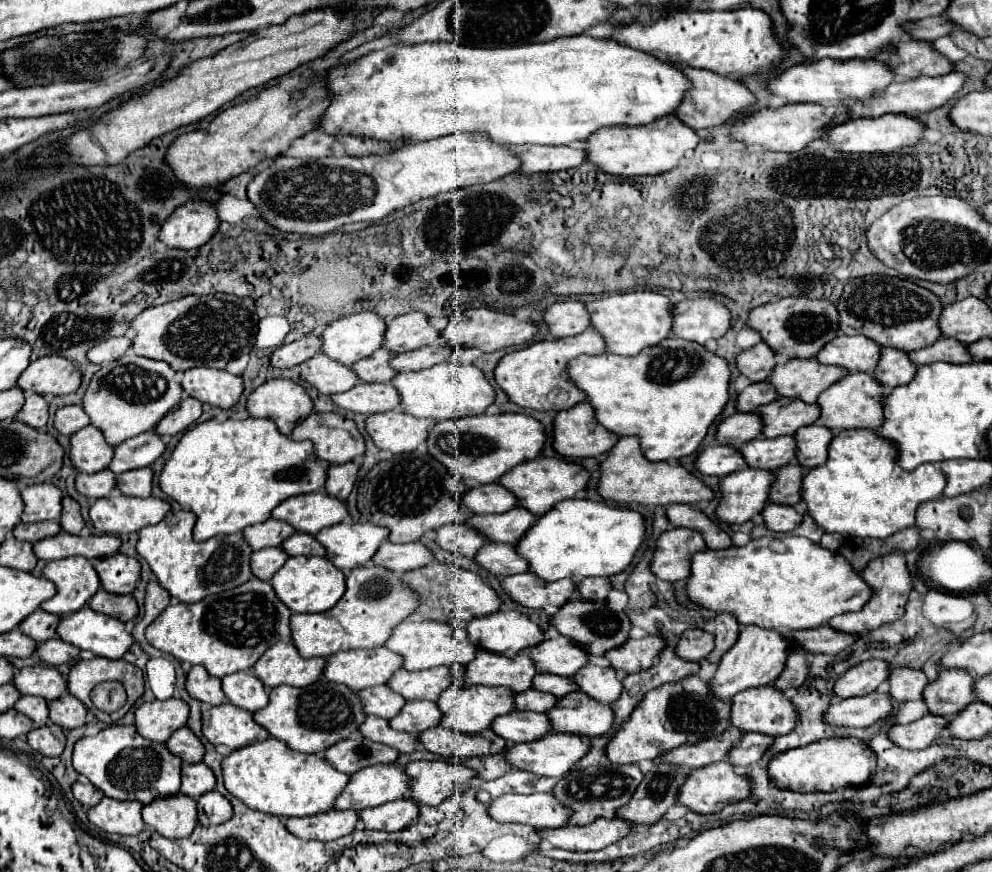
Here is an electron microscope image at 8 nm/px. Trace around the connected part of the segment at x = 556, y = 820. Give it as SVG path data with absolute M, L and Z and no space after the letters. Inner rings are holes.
M503 794L489 806L491 818L497 822L519 822L531 828L561 828L567 824L571 810L553 794Z

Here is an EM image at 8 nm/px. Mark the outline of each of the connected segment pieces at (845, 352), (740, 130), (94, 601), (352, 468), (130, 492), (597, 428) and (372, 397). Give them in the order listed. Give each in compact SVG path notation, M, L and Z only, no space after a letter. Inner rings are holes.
M835 336L819 354L815 356L821 364L841 366L849 372L871 374L879 362L881 346L877 346L867 336Z
M787 104L781 108L765 108L749 118L735 122L731 126L731 134L737 142L745 146L763 146L773 152L799 152L803 150L809 142L821 138L831 126L843 124L851 118L851 112L847 106L821 106L821 104Z
M99 588L99 590L95 592L95 596L87 602L87 606L89 606L91 610L95 610L95 612L113 616L113 618L117 618L117 620L121 620L121 622L135 620L137 612L139 612L133 594L125 594L125 596L109 594L109 592L105 592L103 588Z
M357 462L329 466L327 482L325 482L325 492L329 496L335 496L341 502L345 502L347 496L351 494L351 490L353 490L353 484L355 484L355 478L357 478L357 470L359 470Z
M151 468L129 470L123 474L117 474L117 488L125 496L147 498L147 496L151 496L151 480L153 480Z
M579 402L573 408L563 410L555 416L555 422L553 422L553 448L561 456L567 456L567 458L597 458L601 454L607 454L617 440L619 438L615 434L609 434L595 420L595 412L589 406L589 402Z
M359 382L347 392L333 394L331 400L343 410L361 412L361 414L377 414L399 408L399 394L389 382L387 384Z

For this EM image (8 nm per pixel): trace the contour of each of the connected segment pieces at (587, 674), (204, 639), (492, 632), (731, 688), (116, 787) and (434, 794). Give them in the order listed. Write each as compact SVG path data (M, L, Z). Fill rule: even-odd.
M587 662L587 666L583 666L583 670L577 670L577 674L573 674L571 678L581 692L589 694L593 700L601 704L615 702L615 698L619 698L623 690L621 678L611 666L603 668L603 666L595 666Z
M257 578L223 594L211 594L195 604L167 606L145 630L149 644L175 656L179 662L201 664L211 676L251 670L261 654L279 640L289 640L291 610L277 598L269 582Z
M517 610L475 618L467 624L467 634L479 648L507 654L507 658L513 658L523 648L535 646L543 640L539 626Z
M743 626L735 646L721 658L715 676L709 680L711 694L715 694L715 698L731 700L741 690L771 684L783 672L785 660L791 652L793 644L787 642L779 632L763 630L759 626Z
M109 726L95 736L83 736L73 748L73 768L77 774L85 776L109 798L137 800L141 804L179 792L181 764L165 744L141 738L135 726Z
M421 760L409 762L405 766L405 774L409 776L409 800L415 804L429 804L437 806L447 796L469 788L469 780L477 776L477 772L469 768L459 768L449 762L441 760Z

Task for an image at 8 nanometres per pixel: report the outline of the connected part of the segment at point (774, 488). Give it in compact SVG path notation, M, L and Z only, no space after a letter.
M791 462L791 466L783 466L783 470L777 470L769 492L769 502L797 506L801 502L803 474L805 468L797 466L797 462Z

